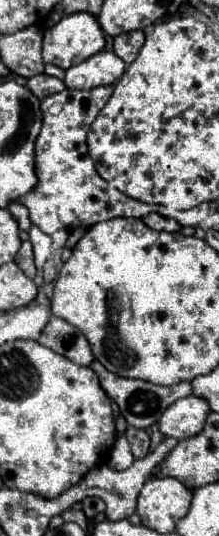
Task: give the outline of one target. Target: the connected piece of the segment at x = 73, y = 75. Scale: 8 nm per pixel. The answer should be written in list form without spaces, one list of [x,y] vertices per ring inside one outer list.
[[[98,51],[90,59],[70,67],[64,83],[68,89],[94,89],[100,85],[114,85],[126,69],[126,63],[112,51]]]

